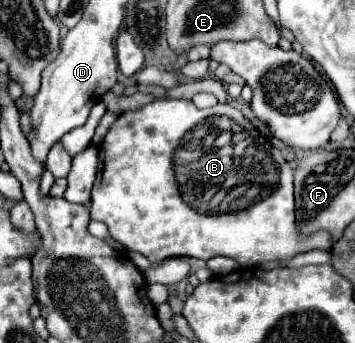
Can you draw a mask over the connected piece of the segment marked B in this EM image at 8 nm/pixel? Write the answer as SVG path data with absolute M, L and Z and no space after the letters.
M157 99L137 111L129 111L117 117L109 133L105 135L101 147L101 173L99 173L99 183L93 185L91 191L91 219L101 221L109 227L109 235L125 245L131 251L137 251L145 255L151 263L161 263L163 259L169 257L195 257L195 259L211 259L217 255L231 257L235 259L241 267L257 267L265 261L277 261L277 259L289 259L297 253L311 251L311 249L331 249L331 237L329 233L313 233L311 237L301 237L297 235L295 229L295 203L293 203L293 169L289 163L283 159L281 151L275 149L243 115L239 109L231 105L217 103L215 107L209 109L197 109L191 101L185 99Z

